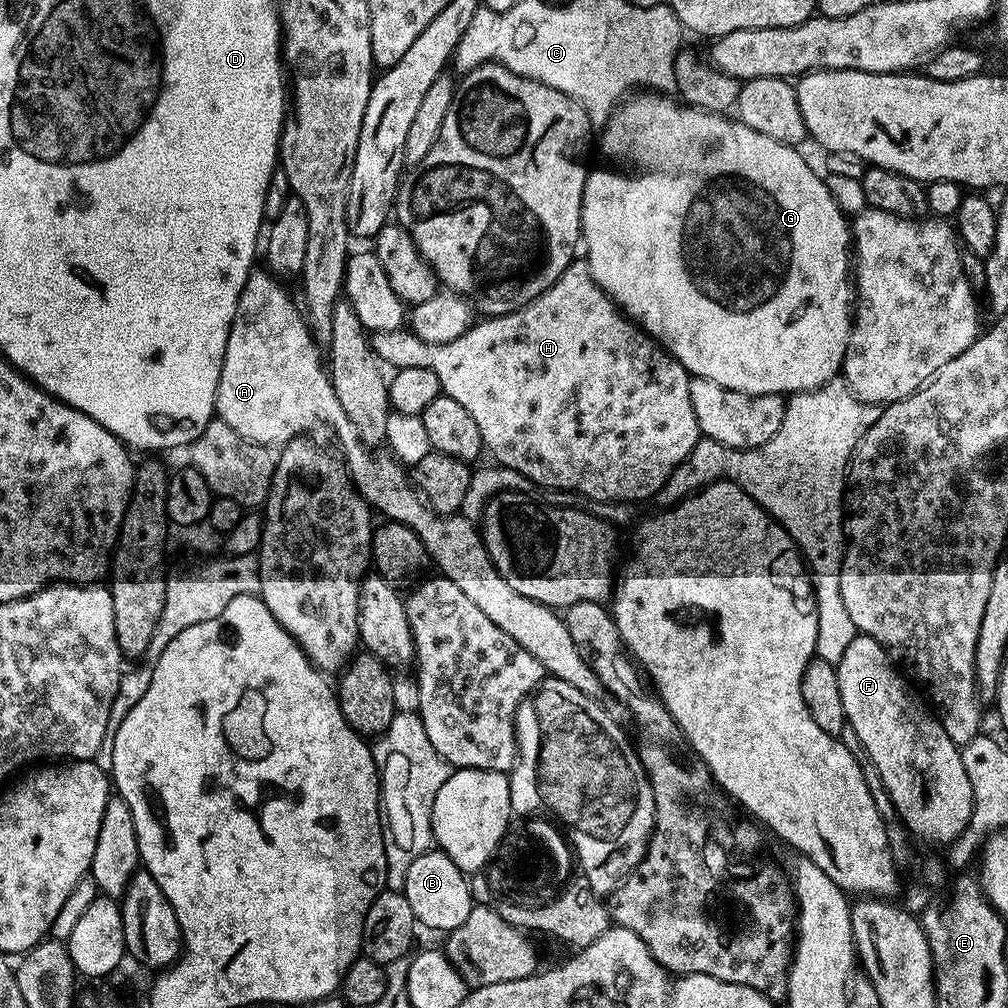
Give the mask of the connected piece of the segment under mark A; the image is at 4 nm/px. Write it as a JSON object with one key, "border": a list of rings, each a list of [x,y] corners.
{"border":[[[253,270],[248,275],[246,286],[238,298],[216,391],[215,415],[218,419],[226,422],[226,426],[231,426],[236,433],[242,434],[242,438],[265,446],[288,444],[291,440],[303,437],[304,431],[315,424],[325,424],[326,427],[333,428],[340,439],[340,448],[344,451],[342,460],[356,491],[379,515],[381,512],[389,521],[404,524],[410,530],[414,530],[414,534],[418,534],[418,538],[426,546],[431,563],[440,567],[437,568],[439,575],[450,578],[450,582],[454,582],[454,586],[458,586],[458,590],[462,590],[466,598],[472,599],[474,606],[478,606],[478,610],[482,610],[482,614],[486,614],[486,618],[490,618],[494,626],[502,626],[502,630],[506,630],[506,634],[510,634],[514,642],[518,642],[518,646],[530,650],[530,654],[534,654],[534,658],[542,662],[549,677],[570,682],[570,686],[582,690],[582,694],[587,696],[603,697],[605,690],[602,682],[598,682],[594,670],[590,670],[582,654],[578,654],[578,646],[574,646],[574,638],[570,638],[570,630],[566,630],[561,613],[515,592],[500,577],[492,564],[492,559],[488,557],[477,525],[475,528],[464,514],[441,514],[432,511],[431,507],[426,506],[421,493],[410,483],[409,473],[391,455],[379,456],[376,453],[379,451],[363,444],[358,438],[354,426],[342,410],[342,402],[338,402],[338,394],[334,394],[334,386],[328,377],[321,349],[314,339],[312,329],[308,327],[305,313],[298,307],[297,301],[296,304],[292,301],[291,294],[276,281],[279,279],[271,271],[263,271]]]}

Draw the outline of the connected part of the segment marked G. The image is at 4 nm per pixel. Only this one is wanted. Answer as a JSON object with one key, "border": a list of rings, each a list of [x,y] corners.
{"border":[[[651,90],[641,91],[631,98],[625,99],[623,103],[613,112],[607,124],[602,129],[604,137],[600,140],[600,152],[616,168],[624,168],[624,172],[619,172],[616,168],[595,168],[593,167],[588,174],[588,181],[584,187],[584,197],[582,198],[582,214],[580,215],[580,230],[582,233],[583,247],[588,247],[586,259],[588,269],[598,282],[598,286],[606,293],[611,300],[616,303],[616,307],[628,317],[629,320],[640,325],[660,347],[665,348],[672,359],[684,367],[693,377],[701,376],[710,382],[718,382],[718,386],[738,390],[742,394],[795,394],[798,392],[812,392],[815,388],[825,387],[831,380],[837,379],[841,375],[844,367],[844,355],[848,349],[848,339],[852,333],[852,317],[854,312],[854,256],[852,243],[852,230],[849,217],[834,202],[830,194],[825,177],[819,176],[802,157],[799,156],[797,149],[790,144],[774,142],[774,138],[766,138],[766,134],[758,134],[758,130],[750,130],[750,126],[743,124],[739,118],[731,118],[724,114],[714,112],[704,112],[701,108],[691,107],[683,102],[677,102],[667,95],[653,92]]]}

